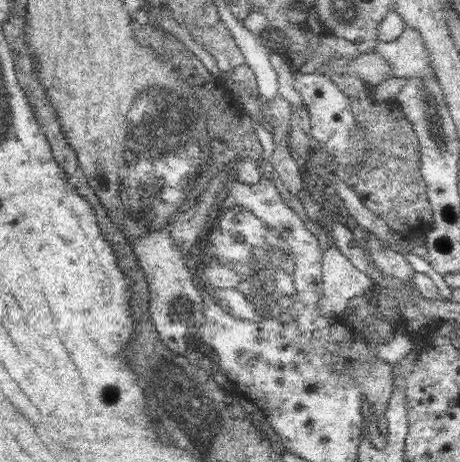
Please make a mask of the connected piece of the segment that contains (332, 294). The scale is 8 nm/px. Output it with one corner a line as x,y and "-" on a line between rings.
334,243
331,247
323,252
322,256
322,280
324,290
320,296
320,311
328,317
340,317
348,308
348,300
357,295
370,295
375,291
374,281
360,272
344,253
338,250

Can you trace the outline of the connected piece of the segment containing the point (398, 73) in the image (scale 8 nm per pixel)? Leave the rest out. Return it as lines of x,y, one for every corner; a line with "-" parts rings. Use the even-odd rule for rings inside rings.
407,26
392,42
379,41
374,51
390,63
391,77
426,79
437,76
426,43
414,27

